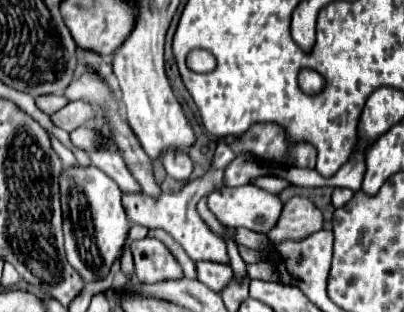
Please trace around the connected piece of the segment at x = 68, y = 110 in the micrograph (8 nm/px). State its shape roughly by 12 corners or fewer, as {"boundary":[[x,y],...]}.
{"boundary":[[70,101],[52,115],[54,125],[72,133],[92,125],[96,109]]}

